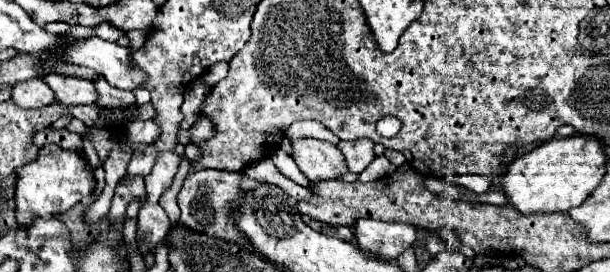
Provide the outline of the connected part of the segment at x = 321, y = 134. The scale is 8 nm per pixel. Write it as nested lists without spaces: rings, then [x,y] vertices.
[[[301,120],[295,122],[290,126],[287,131],[287,136],[290,140],[295,140],[298,138],[315,138],[319,140],[330,140],[334,146],[340,142],[332,132],[328,134],[328,130],[326,130],[326,126],[318,126],[318,130],[316,130],[316,124],[320,124],[320,122],[314,122],[314,120]]]

